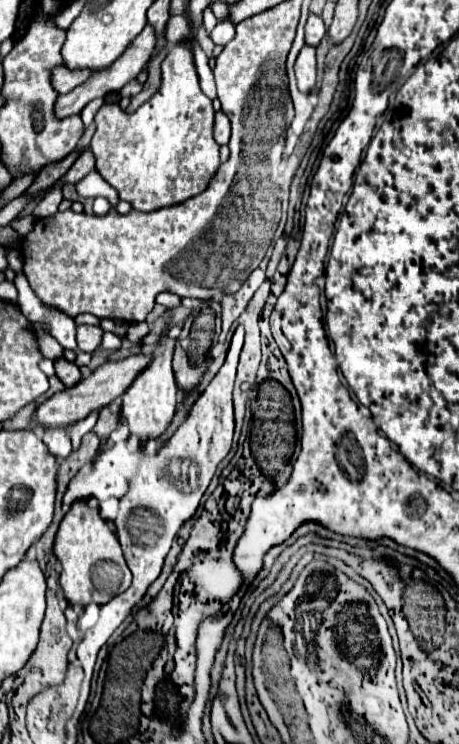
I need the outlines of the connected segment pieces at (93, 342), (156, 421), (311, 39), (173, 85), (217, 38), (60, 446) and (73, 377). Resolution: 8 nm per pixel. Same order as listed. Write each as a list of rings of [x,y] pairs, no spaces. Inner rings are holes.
[[[78,326],[76,328],[76,342],[78,342],[78,350],[82,352],[94,352],[100,344],[102,338],[102,328],[98,326]]]
[[[164,330],[152,350],[150,366],[146,366],[146,370],[142,370],[142,374],[138,374],[138,378],[130,384],[130,390],[122,394],[122,414],[128,420],[130,432],[136,434],[138,438],[158,438],[174,416],[176,390],[178,390],[174,370],[172,370],[174,346],[176,346],[176,340],[168,336],[168,330]]]
[[[310,14],[308,22],[306,22],[306,42],[310,46],[318,46],[318,42],[326,36],[326,26],[322,16],[318,14]]]
[[[182,40],[168,50],[162,62],[162,84],[148,102],[144,102],[132,114],[122,110],[118,103],[105,103],[98,110],[94,122],[96,122],[96,132],[90,148],[96,156],[96,170],[110,186],[118,190],[120,200],[130,202],[134,210],[152,212],[164,206],[180,204],[200,194],[220,166],[218,160],[220,146],[212,138],[214,108],[212,108],[212,100],[200,90],[198,72],[192,56],[192,40]]]
[[[224,20],[224,22],[218,22],[216,24],[216,28],[212,30],[210,38],[212,38],[214,44],[222,44],[224,46],[226,42],[230,42],[234,38],[234,34],[236,34],[236,24]]]
[[[44,428],[42,442],[48,446],[50,454],[54,454],[56,458],[66,458],[72,452],[72,444],[64,428]]]
[[[56,358],[54,360],[54,368],[56,368],[56,376],[66,384],[66,386],[74,386],[80,380],[80,370],[76,364],[64,360],[64,358]]]

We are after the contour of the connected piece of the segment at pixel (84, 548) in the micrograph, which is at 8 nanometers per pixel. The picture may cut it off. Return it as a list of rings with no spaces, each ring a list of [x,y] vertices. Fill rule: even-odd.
[[[76,500],[70,510],[64,514],[60,528],[56,532],[56,540],[54,540],[54,556],[58,558],[58,562],[62,564],[62,572],[60,572],[60,586],[64,590],[64,598],[70,604],[88,604],[88,602],[96,602],[96,604],[104,604],[106,600],[110,600],[114,596],[114,590],[102,590],[96,586],[94,582],[94,564],[98,560],[112,560],[116,562],[116,566],[122,570],[122,578],[120,578],[120,590],[124,590],[124,586],[130,586],[130,576],[128,576],[128,568],[126,562],[122,558],[122,550],[120,550],[120,542],[116,538],[116,534],[108,528],[108,524],[100,518],[100,512],[90,508],[86,504],[86,500]]]

